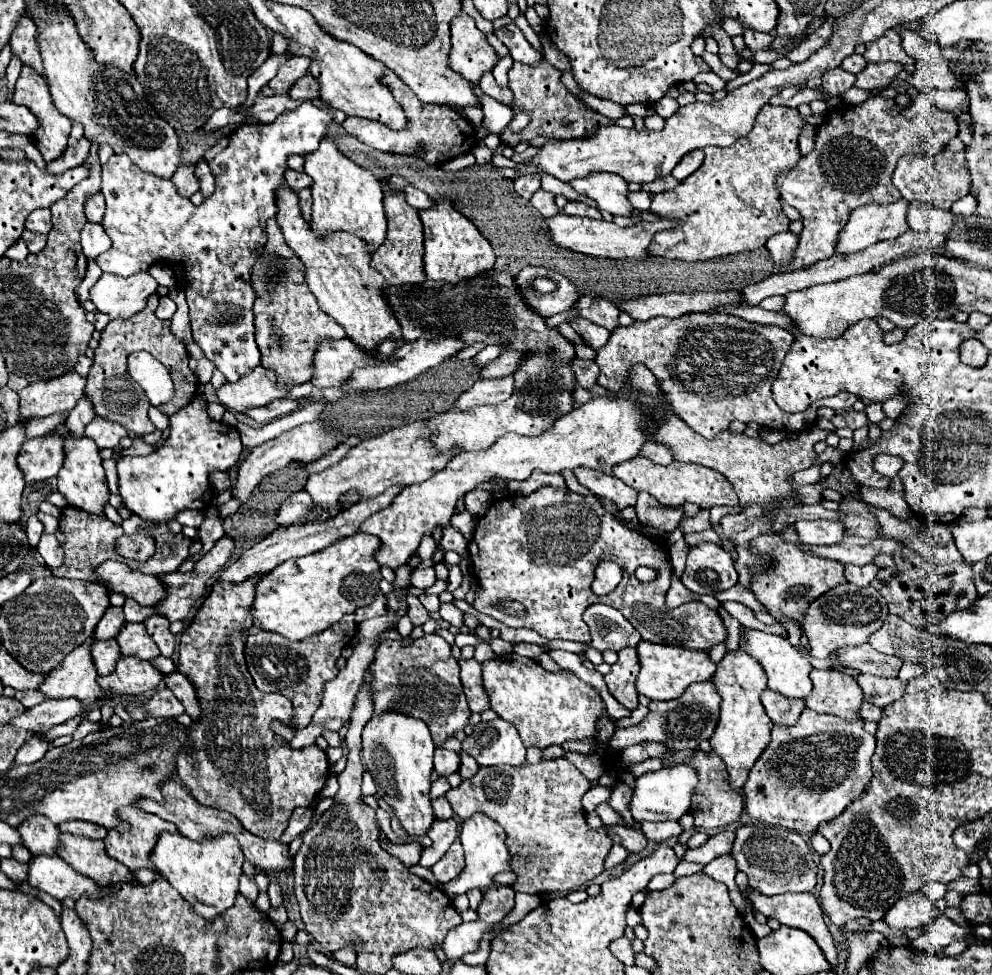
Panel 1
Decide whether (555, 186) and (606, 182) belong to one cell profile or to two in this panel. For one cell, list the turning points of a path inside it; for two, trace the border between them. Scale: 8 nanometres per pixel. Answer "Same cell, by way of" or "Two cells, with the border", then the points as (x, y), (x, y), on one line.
Two cells, with the border (569, 182), (580, 195), (596, 201), (597, 207)

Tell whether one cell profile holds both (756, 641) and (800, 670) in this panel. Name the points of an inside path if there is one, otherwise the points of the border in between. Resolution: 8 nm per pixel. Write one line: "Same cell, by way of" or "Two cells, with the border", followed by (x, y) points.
Same cell, by way of (774, 659)

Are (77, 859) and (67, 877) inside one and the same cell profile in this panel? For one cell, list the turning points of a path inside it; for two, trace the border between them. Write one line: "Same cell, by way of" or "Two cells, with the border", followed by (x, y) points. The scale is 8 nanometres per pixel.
Two cells, with the border (56, 854), (77, 873), (86, 875), (102, 887), (108, 888)

